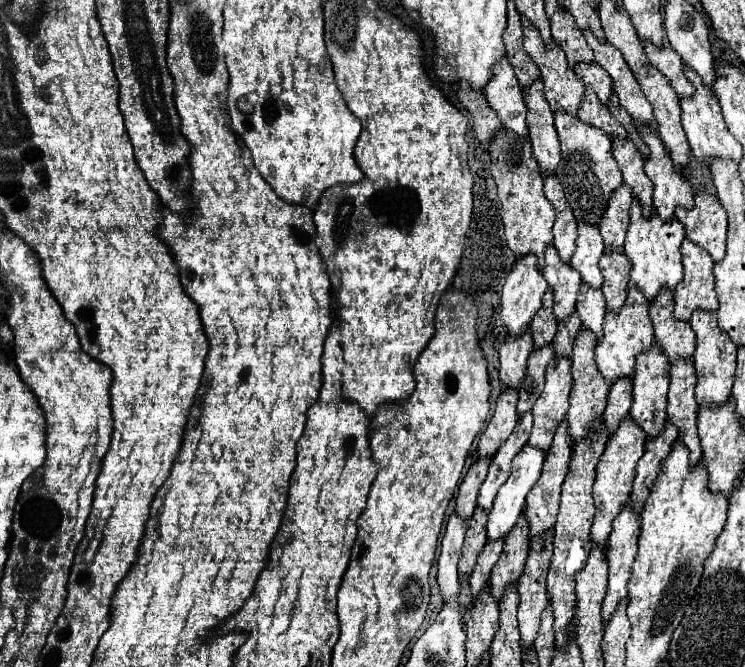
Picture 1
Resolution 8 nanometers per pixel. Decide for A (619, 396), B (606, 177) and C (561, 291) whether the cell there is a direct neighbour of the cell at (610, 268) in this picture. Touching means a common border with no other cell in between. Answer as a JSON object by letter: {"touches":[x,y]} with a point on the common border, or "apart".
{"A":"apart","B":"apart","C":"apart"}

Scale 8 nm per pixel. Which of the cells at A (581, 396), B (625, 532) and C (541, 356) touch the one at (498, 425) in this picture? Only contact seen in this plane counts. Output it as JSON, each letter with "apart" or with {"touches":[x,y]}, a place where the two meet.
{"A":"apart","B":"apart","C":{"touches":[516,403]}}

